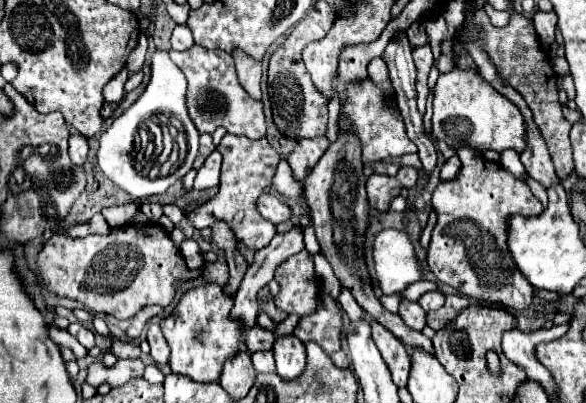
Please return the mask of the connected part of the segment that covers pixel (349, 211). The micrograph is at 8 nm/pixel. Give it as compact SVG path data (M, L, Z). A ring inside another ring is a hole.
M341 119L339 139L329 145L317 167L311 171L311 175L305 179L305 199L311 209L311 219L315 225L315 235L321 245L321 251L325 259L331 263L335 277L341 281L343 287L347 287L355 301L367 311L369 319L375 319L383 327L387 327L399 341L403 341L407 347L423 347L425 351L433 351L431 339L427 339L421 331L413 331L405 325L405 321L379 303L379 299L373 293L371 279L363 261L363 235L367 229L367 193L365 193L365 181L363 175L363 163L361 163L361 151L357 147L357 139L347 131L349 123Z

